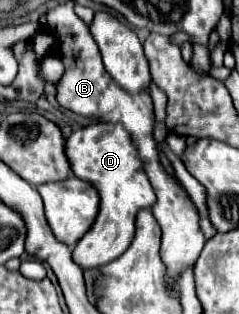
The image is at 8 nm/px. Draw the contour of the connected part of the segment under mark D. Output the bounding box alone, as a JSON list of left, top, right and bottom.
[67,123,157,269]

